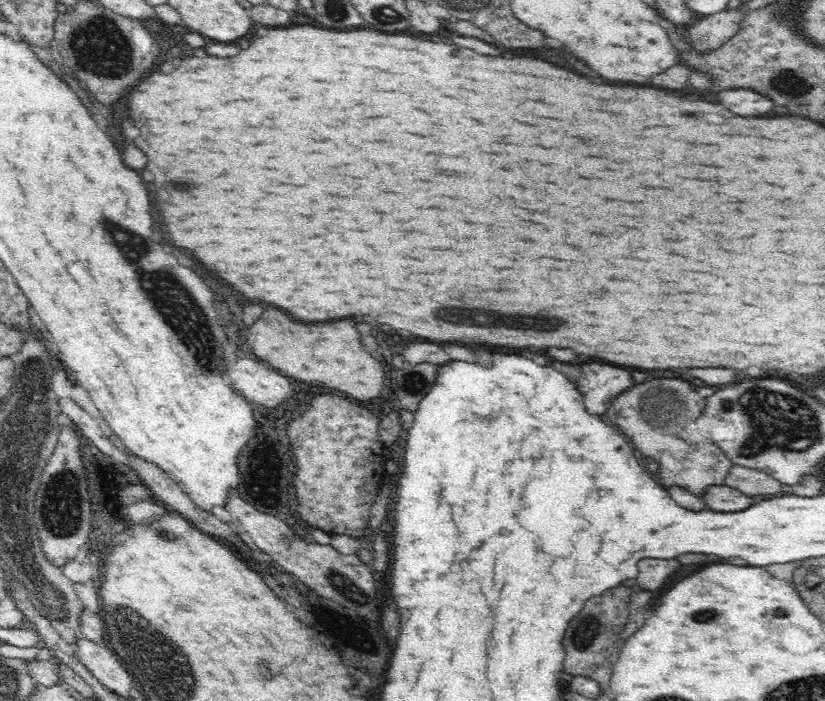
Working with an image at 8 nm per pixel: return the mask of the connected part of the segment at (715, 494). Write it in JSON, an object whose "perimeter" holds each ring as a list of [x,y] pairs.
{"perimeter":[[[710,486],[710,490],[706,490],[702,500],[706,508],[716,510],[716,512],[740,512],[754,504],[750,496],[728,486]]]}

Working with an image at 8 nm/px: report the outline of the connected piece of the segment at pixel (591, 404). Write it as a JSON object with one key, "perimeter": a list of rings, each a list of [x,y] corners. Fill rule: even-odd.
{"perimeter":[[[584,364],[582,380],[578,382],[580,392],[584,394],[584,402],[588,412],[602,414],[610,408],[610,402],[626,390],[626,386],[634,386],[634,376],[628,370],[606,366],[606,364]]]}

